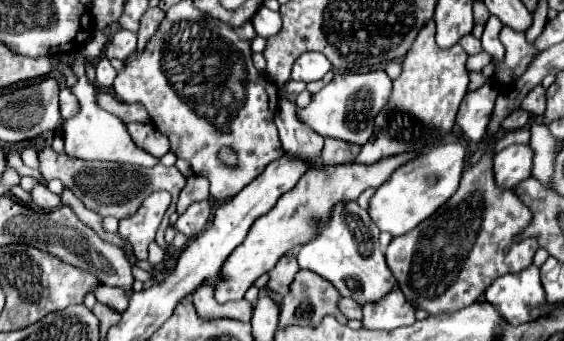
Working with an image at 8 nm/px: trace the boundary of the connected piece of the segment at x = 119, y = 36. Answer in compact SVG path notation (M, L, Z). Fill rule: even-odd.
M118 30L106 44L106 58L118 58L126 60L132 52L136 52L136 34L130 30Z

